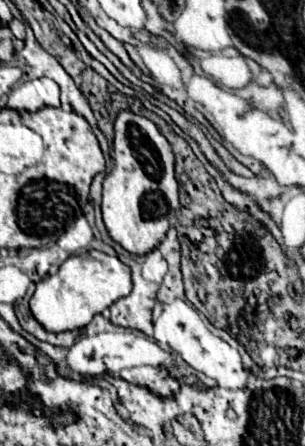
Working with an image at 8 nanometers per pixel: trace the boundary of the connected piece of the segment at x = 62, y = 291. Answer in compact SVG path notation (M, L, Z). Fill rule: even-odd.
M88 250L84 254L70 256L56 274L38 282L34 296L30 298L30 310L34 318L50 332L80 330L92 322L96 314L110 308L118 298L132 292L132 276L124 262L116 256L108 256L100 250Z

